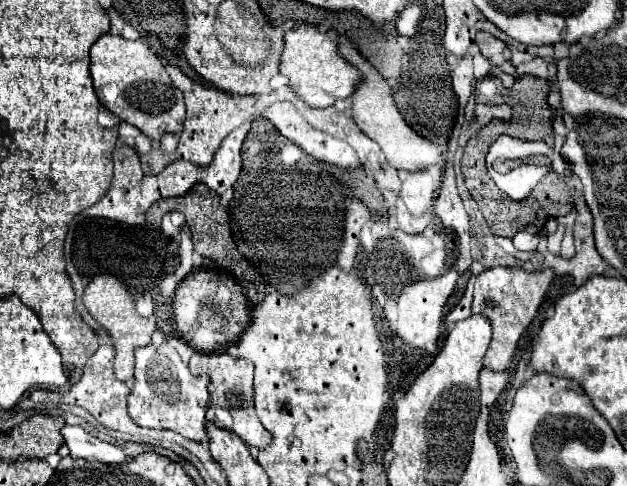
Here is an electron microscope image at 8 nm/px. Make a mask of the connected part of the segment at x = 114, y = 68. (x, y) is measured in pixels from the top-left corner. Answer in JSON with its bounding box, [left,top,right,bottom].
[90,38,185,142]

